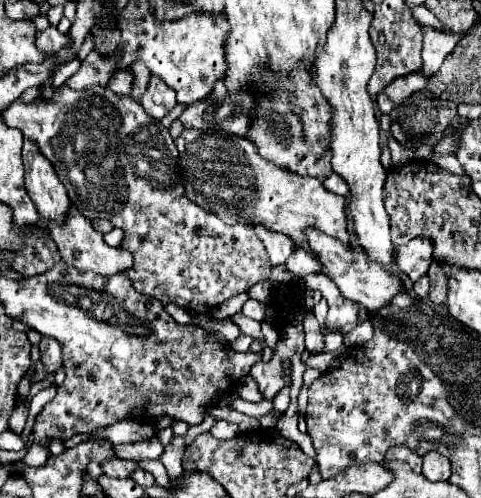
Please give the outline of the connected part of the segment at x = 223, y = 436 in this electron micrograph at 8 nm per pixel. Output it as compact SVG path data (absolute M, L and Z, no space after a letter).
M220 420L220 422L216 422L216 424L210 428L210 434L212 434L214 438L220 438L220 440L230 440L230 438L234 438L234 436L238 434L238 426Z

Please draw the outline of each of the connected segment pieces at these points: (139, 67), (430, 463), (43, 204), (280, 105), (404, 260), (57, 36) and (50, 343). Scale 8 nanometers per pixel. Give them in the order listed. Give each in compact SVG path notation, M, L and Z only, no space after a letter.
M136 60L136 62L132 62L132 72L134 72L134 76L136 76L136 88L134 88L134 94L132 94L132 100L140 100L142 98L142 94L144 94L144 90L146 90L146 86L148 86L148 78L150 78L150 70L146 68L146 64L144 62L140 62L140 60Z
M428 452L424 456L424 470L422 474L436 482L436 480L448 480L450 478L450 460L442 456L440 452Z
M24 138L22 148L22 160L24 160L24 178L26 178L26 190L32 198L38 214L46 222L64 222L70 200L66 194L66 188L56 178L56 172L52 164L40 154L36 144L28 138Z
M282 92L280 98L258 98L258 108L256 108L256 120L252 120L248 140L252 140L260 152L260 156L268 158L276 166L290 170L300 176L314 176L320 182L324 182L332 174L330 166L330 150L324 152L324 156L316 158L306 146L304 146L304 136L300 128L300 116L292 112L292 102L294 96L290 92Z
M426 238L410 240L404 248L396 250L398 268L412 282L416 282L420 276L424 276L428 272L428 266L432 262L432 248L434 248L434 244L430 240L426 240Z
M54 26L46 28L44 32L38 32L36 38L36 46L44 54L56 54L60 48L68 48L68 44L70 44L68 34L60 34Z
M42 338L42 342L40 342L40 360L44 364L46 374L54 374L62 366L60 344L52 338Z

